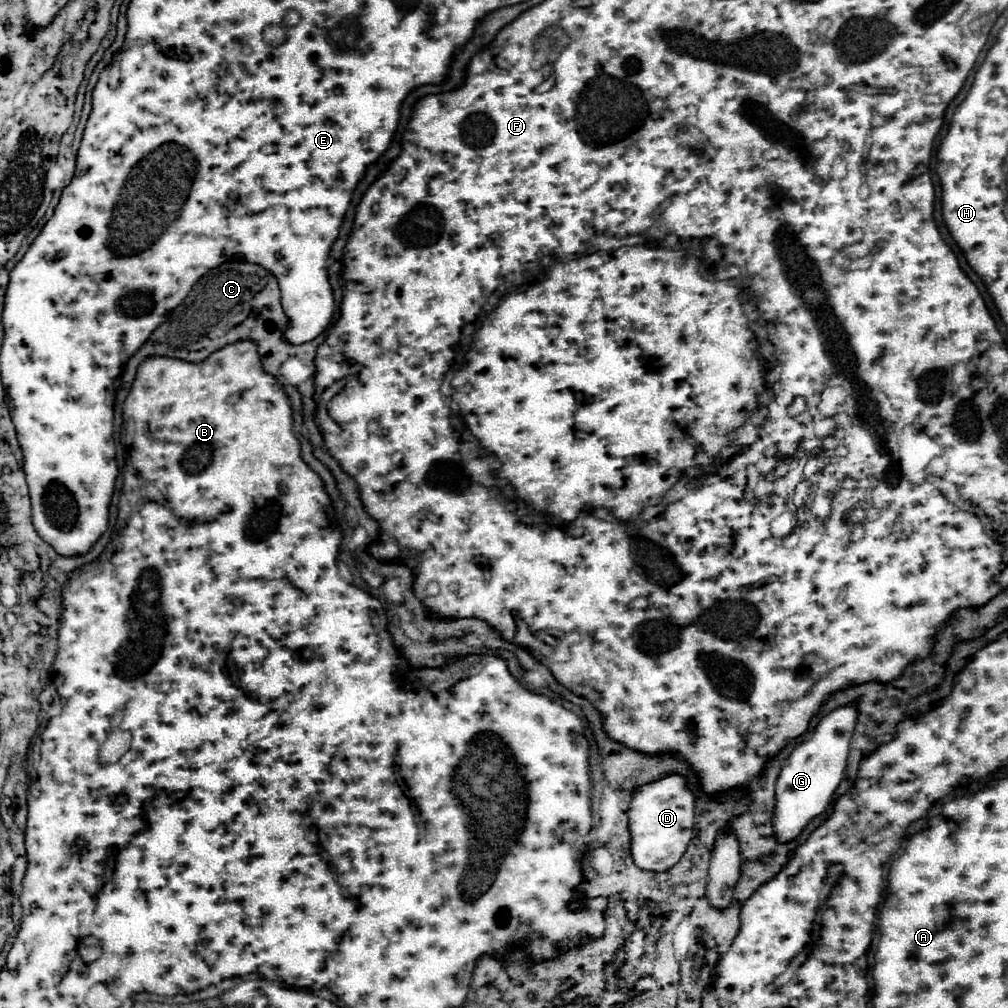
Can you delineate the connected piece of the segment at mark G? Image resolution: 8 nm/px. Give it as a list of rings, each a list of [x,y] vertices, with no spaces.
[[[853,706],[837,708],[813,730],[813,734],[807,738],[807,742],[801,742],[791,756],[787,758],[779,778],[777,778],[777,796],[775,796],[775,810],[773,810],[773,832],[777,842],[791,842],[795,840],[803,828],[819,814],[825,812],[829,806],[835,788],[843,780],[843,772],[847,766],[847,752],[849,752],[849,740],[855,728],[857,710]]]

